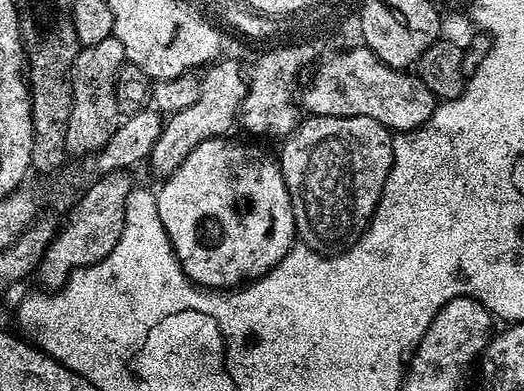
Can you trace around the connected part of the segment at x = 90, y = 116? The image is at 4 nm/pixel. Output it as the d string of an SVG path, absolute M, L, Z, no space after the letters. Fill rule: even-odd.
M112 36L107 40L99 40L99 44L81 46L78 49L75 60L69 65L69 87L73 93L73 107L71 120L67 120L65 149L70 155L92 156L96 154L117 131L122 115L115 100L115 84L117 71L125 63L123 44L119 44L119 40Z

